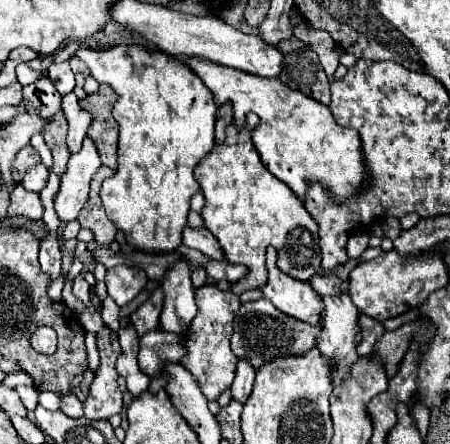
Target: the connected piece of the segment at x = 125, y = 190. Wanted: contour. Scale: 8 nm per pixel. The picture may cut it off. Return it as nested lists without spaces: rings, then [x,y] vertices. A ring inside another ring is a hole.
[[[116,45],[108,49],[78,49],[74,53],[82,59],[98,83],[110,85],[118,93],[114,105],[114,119],[120,125],[118,169],[116,175],[102,183],[102,205],[116,229],[124,231],[126,241],[136,251],[144,253],[172,253],[182,245],[182,229],[190,209],[190,197],[200,191],[194,179],[194,167],[214,147],[216,103],[212,93],[186,65],[170,59],[164,53],[148,53],[140,45]]]

